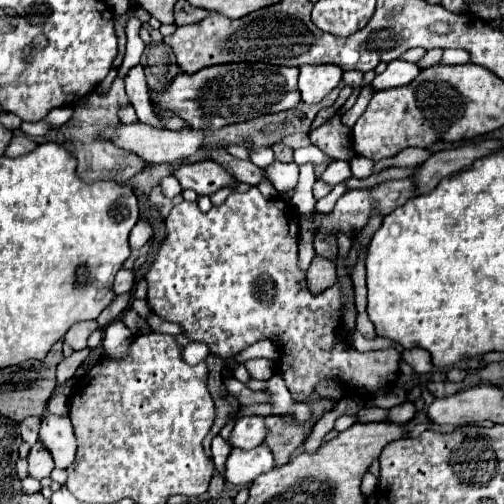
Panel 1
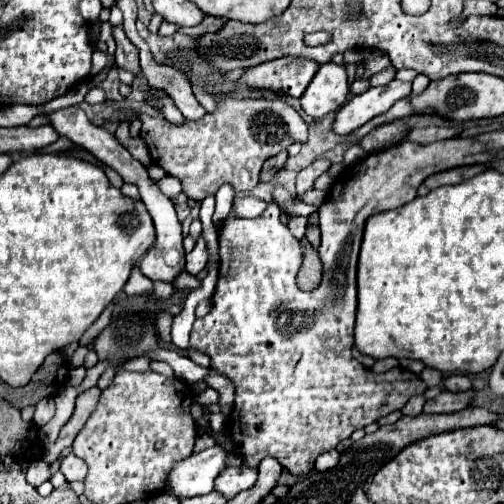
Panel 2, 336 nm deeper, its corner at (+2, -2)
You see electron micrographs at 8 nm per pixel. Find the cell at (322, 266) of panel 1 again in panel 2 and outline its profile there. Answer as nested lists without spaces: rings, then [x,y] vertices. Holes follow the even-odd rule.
[[[302,239],[302,255],[304,255],[304,261],[302,261],[302,267],[298,271],[296,283],[300,289],[312,291],[322,281],[322,261],[318,257],[318,251],[312,249],[312,245],[306,239]]]

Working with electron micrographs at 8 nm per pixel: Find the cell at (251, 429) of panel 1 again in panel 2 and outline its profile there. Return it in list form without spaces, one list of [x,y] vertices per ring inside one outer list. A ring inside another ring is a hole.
[[[210,447],[200,453],[192,453],[188,459],[172,467],[164,491],[178,499],[206,495],[214,489],[214,479],[226,467],[226,451],[222,447]]]

